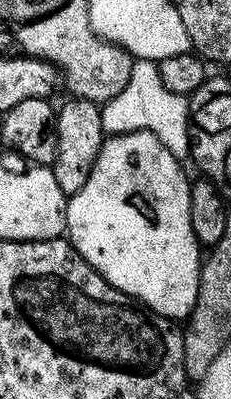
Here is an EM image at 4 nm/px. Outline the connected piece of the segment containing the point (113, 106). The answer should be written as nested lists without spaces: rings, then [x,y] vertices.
[[[134,59],[128,82],[118,96],[101,106],[101,128],[108,135],[129,131],[151,131],[161,144],[179,160],[189,155],[189,105],[186,95],[168,92],[160,86],[159,70],[152,59]]]

